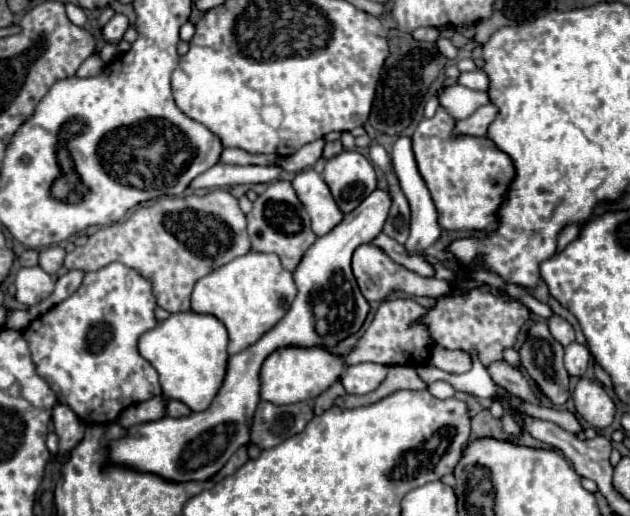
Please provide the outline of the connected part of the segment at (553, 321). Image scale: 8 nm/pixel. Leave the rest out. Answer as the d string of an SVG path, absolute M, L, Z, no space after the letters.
M552 315L548 319L548 327L550 327L550 333L552 337L562 345L562 347L568 347L572 341L574 341L574 329L568 321L564 321L562 317L558 315Z

